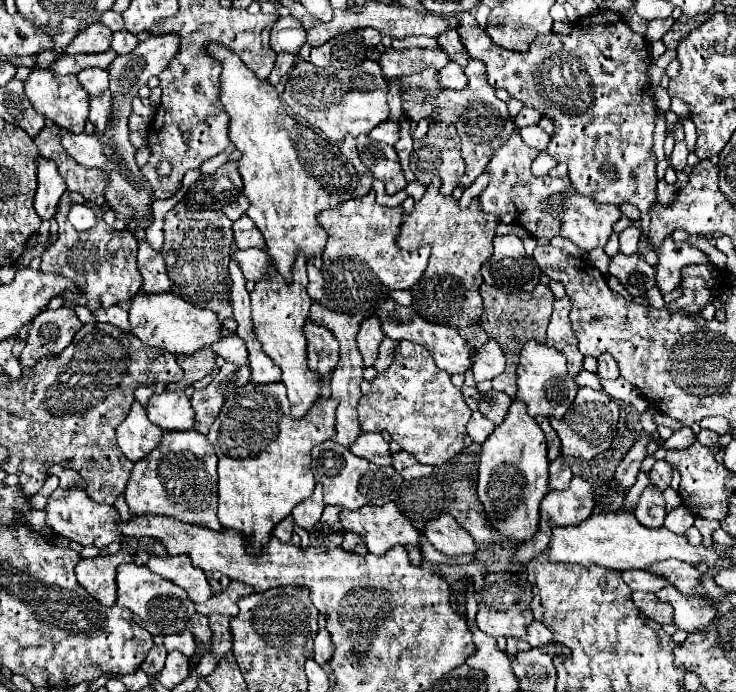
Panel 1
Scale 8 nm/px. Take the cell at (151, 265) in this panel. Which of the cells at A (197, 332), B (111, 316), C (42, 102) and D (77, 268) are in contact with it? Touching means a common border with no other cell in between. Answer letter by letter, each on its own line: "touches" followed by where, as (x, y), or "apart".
A: touches (155, 293)
B: apart
C: apart
D: touches (138, 268)

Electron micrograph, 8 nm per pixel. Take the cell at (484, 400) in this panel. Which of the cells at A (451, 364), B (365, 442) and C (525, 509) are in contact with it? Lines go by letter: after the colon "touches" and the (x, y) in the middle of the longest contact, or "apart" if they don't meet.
A: apart
B: apart
C: touches (506, 414)

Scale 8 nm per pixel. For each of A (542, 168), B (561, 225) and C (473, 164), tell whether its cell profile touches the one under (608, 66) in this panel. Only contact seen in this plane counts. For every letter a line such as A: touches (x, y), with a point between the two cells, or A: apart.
A: touches (551, 155)
B: touches (588, 196)
C: touches (485, 71)

